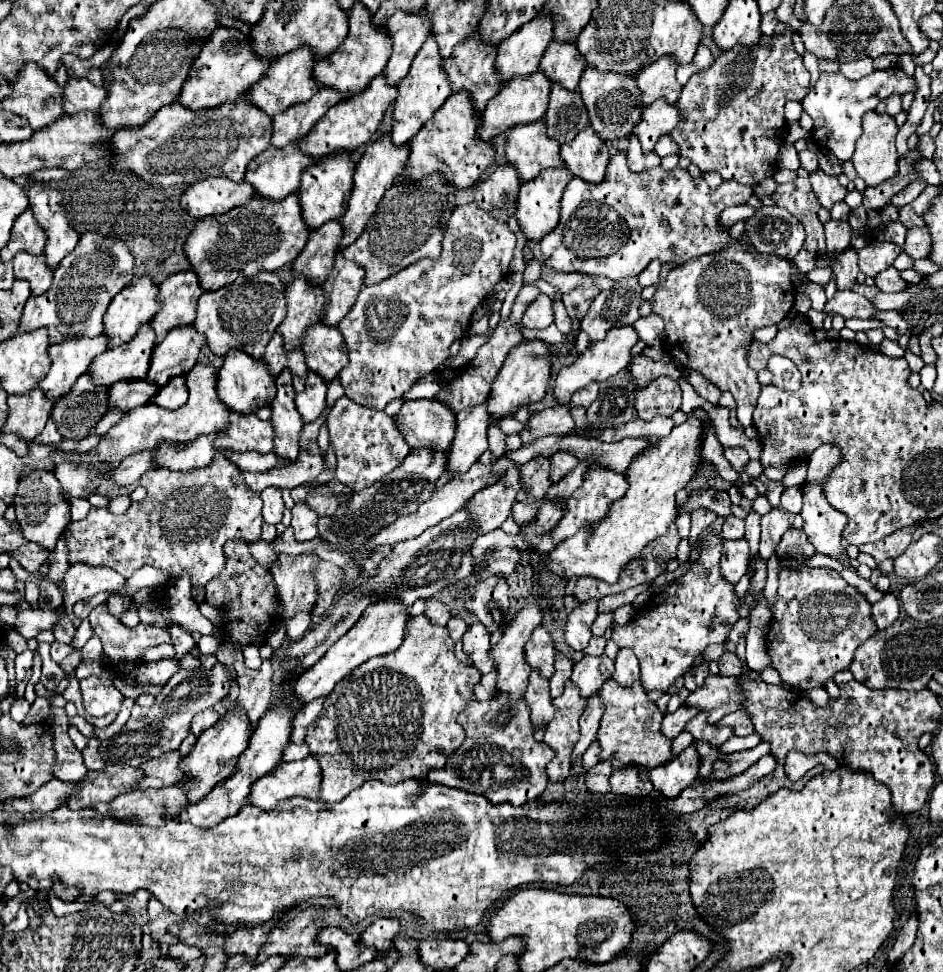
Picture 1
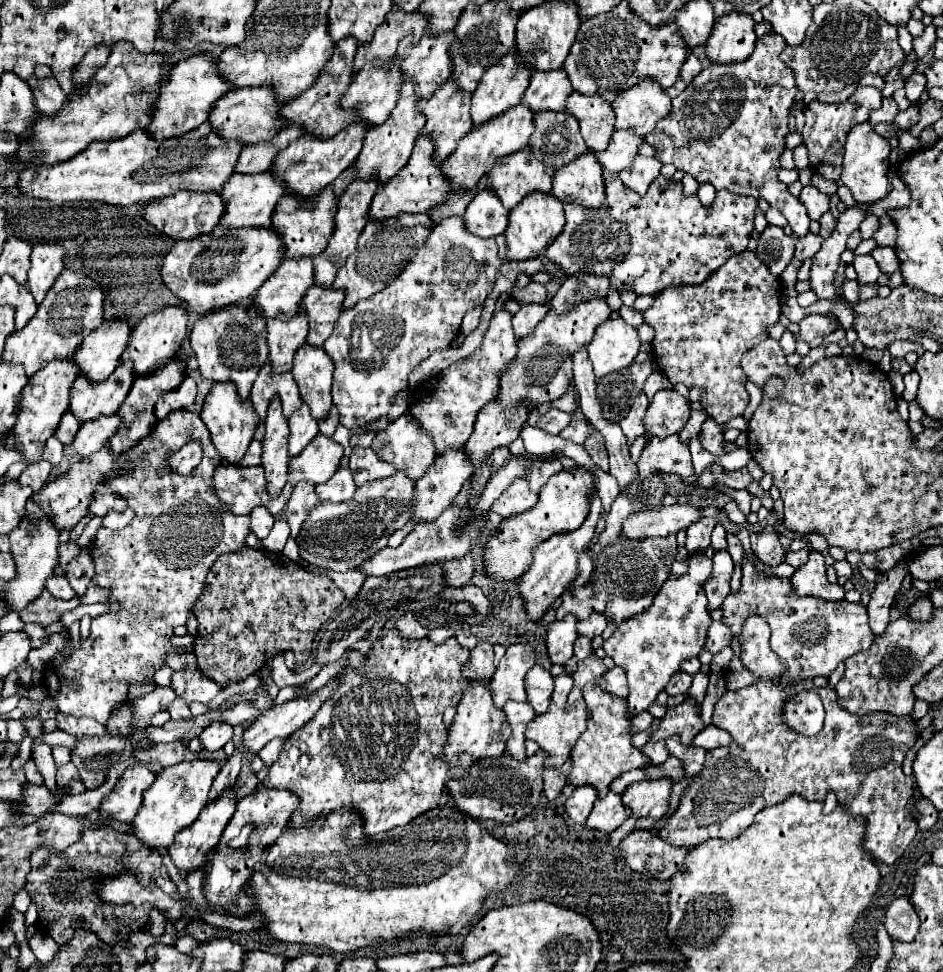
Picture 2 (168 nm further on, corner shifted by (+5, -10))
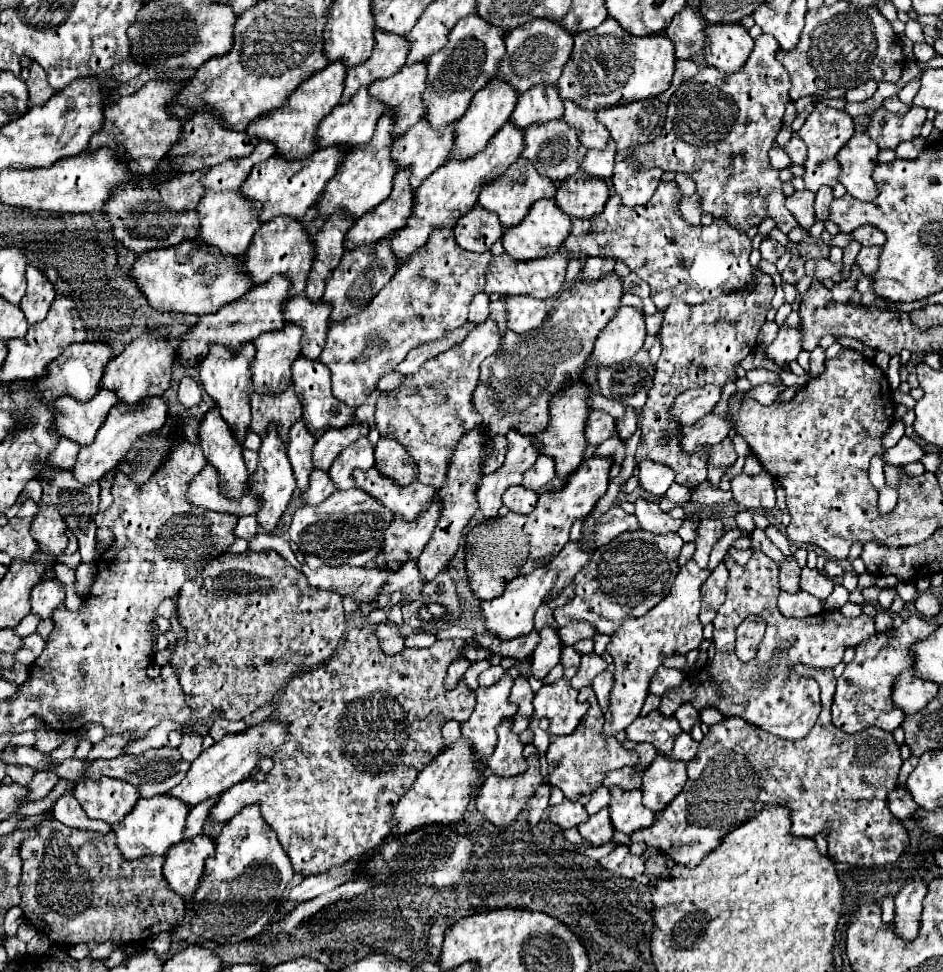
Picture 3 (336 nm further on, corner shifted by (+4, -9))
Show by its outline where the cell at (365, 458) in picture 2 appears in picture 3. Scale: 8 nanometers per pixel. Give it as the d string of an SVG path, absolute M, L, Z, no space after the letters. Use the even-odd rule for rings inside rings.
M375 468L367 472L357 472L355 486L367 492L369 496L373 496L377 502L389 508L395 516L407 522L419 518L437 492L433 486L425 486L417 482L417 484L411 484L411 486L417 486L413 492L403 494L401 486L395 486L395 482L387 482L387 478L383 478Z

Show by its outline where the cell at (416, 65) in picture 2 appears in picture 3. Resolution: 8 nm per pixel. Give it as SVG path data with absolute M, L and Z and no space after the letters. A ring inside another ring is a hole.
M425 62L405 66L395 76L369 86L371 98L393 110L393 138L403 136L413 124L423 118L423 86L427 78Z

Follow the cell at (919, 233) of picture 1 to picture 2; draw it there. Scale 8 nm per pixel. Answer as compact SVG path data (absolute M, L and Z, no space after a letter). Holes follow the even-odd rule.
M878 247L872 251L872 257L876 259L876 263L880 265L880 269L884 273L890 275L890 273L900 271L900 259L898 259L894 247Z

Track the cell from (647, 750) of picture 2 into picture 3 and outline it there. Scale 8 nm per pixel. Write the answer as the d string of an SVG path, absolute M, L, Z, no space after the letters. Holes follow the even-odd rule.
M647 742L645 744L637 744L635 746L635 752L639 756L639 762L635 766L641 768L641 770L645 770L651 764L651 760L657 756L657 750L653 746L647 746Z

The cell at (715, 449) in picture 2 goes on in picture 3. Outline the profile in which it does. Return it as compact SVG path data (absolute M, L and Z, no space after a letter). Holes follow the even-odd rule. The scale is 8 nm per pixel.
M725 438L719 446L713 446L713 450L709 454L709 460L707 460L707 468L709 468L707 480L711 482L713 488L719 488L719 482L725 476L725 470L731 464L735 464L735 460L737 460L737 454L733 450L731 438Z

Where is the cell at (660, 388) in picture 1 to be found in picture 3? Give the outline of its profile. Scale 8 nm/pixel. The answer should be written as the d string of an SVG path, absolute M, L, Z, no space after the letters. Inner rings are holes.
M707 384L703 388L695 388L695 390L685 390L683 394L677 396L671 414L683 424L683 426L691 426L695 424L699 418L703 418L705 414L709 414L715 404L721 398L721 388L715 384Z

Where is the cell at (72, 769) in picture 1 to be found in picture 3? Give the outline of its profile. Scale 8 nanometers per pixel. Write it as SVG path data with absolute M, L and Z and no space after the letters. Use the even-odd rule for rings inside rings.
M9 764L7 766L7 776L13 780L13 782L17 782L17 784L21 784L21 786L25 786L25 782L31 782L31 776L33 776L33 768L29 768L29 766L19 766L19 764Z

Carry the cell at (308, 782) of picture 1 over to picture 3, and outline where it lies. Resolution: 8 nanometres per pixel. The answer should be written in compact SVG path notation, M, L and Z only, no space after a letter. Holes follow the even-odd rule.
M247 806L229 824L225 824L221 834L215 838L215 854L207 858L205 876L191 898L189 928L197 938L211 940L217 946L225 942L235 944L235 942L249 940L259 932L263 932L263 926L267 924L271 914L277 910L279 898L291 880L293 880L293 866L289 862L287 852L279 844L275 830L271 830L271 826L263 822L259 814L259 806Z

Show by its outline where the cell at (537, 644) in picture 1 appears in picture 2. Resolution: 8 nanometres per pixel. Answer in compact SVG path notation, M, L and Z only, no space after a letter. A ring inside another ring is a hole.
M514 643L506 649L506 655L498 663L490 685L496 707L504 707L508 699L526 701L526 673L534 665L536 653L532 645Z

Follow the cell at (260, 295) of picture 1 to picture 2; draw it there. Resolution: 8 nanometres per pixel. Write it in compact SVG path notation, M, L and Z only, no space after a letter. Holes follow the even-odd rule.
M228 305L224 309L202 315L192 331L190 343L196 353L200 373L212 381L234 381L240 397L250 395L250 387L268 359L268 339L266 339L266 317L262 313L250 313L242 305Z

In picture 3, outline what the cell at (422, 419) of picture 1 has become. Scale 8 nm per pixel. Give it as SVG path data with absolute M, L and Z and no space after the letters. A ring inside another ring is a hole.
M381 438L375 446L375 468L397 486L409 486L415 482L415 466L411 466L411 456L403 450L403 446L399 446L399 442L391 442L391 438Z

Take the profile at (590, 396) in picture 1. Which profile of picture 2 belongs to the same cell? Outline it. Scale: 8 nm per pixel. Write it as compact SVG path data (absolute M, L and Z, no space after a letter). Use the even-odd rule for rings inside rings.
M532 409L530 415L528 415L528 425L540 427L540 429L544 429L546 433L558 435L564 427L570 425L572 419L574 419L574 413L564 413L564 411L560 411L560 409L550 409L544 417L540 417L538 411Z

